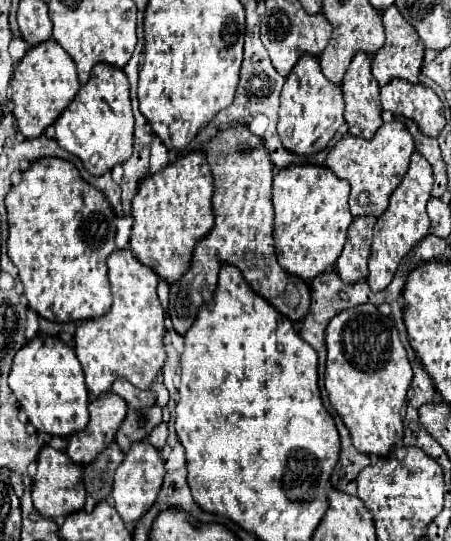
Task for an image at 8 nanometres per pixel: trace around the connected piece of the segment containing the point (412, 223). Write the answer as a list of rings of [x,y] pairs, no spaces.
[[[413,153],[403,181],[391,193],[385,213],[375,223],[375,237],[373,237],[369,275],[367,275],[367,283],[373,291],[381,291],[391,283],[399,261],[429,233],[429,217],[425,211],[425,205],[427,205],[427,199],[431,197],[431,185],[433,185],[433,175],[431,175],[429,163],[425,163],[423,155]]]

